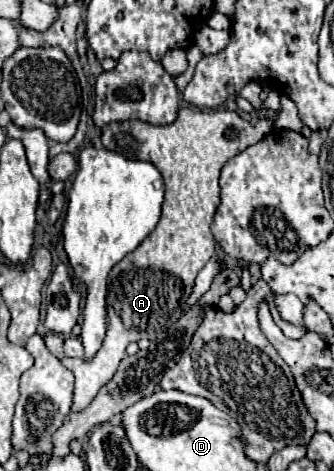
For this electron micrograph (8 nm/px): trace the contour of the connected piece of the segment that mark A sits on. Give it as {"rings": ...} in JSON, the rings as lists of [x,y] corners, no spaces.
{"rings":[[[180,108],[178,118],[172,124],[152,126],[142,120],[110,122],[102,130],[102,146],[110,152],[118,152],[130,160],[152,162],[166,184],[166,196],[162,204],[162,218],[156,230],[132,252],[128,252],[108,276],[108,332],[102,348],[94,358],[62,358],[62,364],[74,372],[74,404],[72,412],[82,412],[94,400],[98,390],[108,384],[124,356],[130,342],[146,336],[148,340],[160,338],[160,332],[172,326],[174,318],[184,308],[186,298],[194,286],[196,274],[214,256],[214,236],[210,232],[210,220],[220,204],[218,176],[226,160],[256,144],[270,132],[274,110],[262,110],[258,128],[230,110],[202,112],[194,108]]]}

